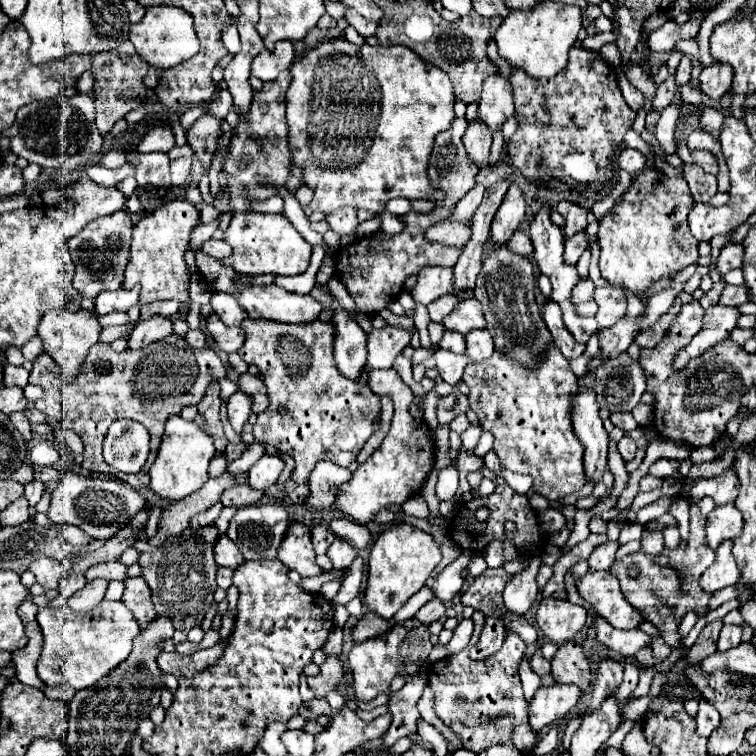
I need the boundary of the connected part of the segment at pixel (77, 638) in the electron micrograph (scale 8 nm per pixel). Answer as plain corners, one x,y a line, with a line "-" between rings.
102,600
94,612
76,612
64,608
40,608
36,620
44,634
44,648
38,660
38,676
46,686
68,682
74,690
90,688
132,652
132,640
142,632
132,612
122,600

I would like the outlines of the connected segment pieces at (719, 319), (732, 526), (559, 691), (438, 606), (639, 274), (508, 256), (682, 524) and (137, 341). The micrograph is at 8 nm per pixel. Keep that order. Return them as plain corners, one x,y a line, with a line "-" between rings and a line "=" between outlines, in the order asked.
722,304
708,308
704,314
702,330
692,338
692,342
684,350
680,350
680,354
674,360
674,368
684,368
690,358
700,356
706,348
728,338
730,332
734,330
738,318
740,318
738,308
724,308
=
734,504
716,506
712,510
712,516
708,516
708,524
706,524
708,546
712,546
716,550
722,540
736,538
740,534
742,526
744,526
742,514
=
552,684
540,686
530,702
530,724
532,730
540,732
548,724
564,718
578,702
582,690
574,684
=
434,598
432,602
428,602
424,608
420,608
418,612
416,612
416,620
420,620
420,622
424,622
424,624
430,624
430,622
434,622
434,620
438,620
438,618
442,618
444,616
444,612
446,612
446,606
444,606
444,602
440,600
440,598
=
644,170
640,172
630,190
622,196
618,204
614,204
612,212
602,216
600,230
598,230
598,244
600,244
600,272
602,276
614,286
626,286
638,296
644,296
644,290
666,274
676,274
688,264
698,260
698,240
688,232
688,212
692,210
694,200
688,190
684,178
668,178
660,170
=
508,246
490,250
484,256
474,294
476,300
482,304
484,318
488,322
486,328
494,338
496,350
504,350
506,354
528,366
552,342
552,336
542,320
540,306
536,300
536,278
530,258
516,256
508,250
=
674,497
669,512
677,519
678,529
682,540
689,536
689,505
685,498
=
150,316
150,318
144,318
140,320
132,334
130,334
130,342
128,346
130,348
142,348
154,340
160,340
168,334
172,334
172,318
166,318
166,316

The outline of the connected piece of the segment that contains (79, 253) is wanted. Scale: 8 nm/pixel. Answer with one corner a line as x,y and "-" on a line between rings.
126,210
108,214
88,222
76,236
70,238
70,254
76,264
74,288
84,298
96,298
104,290
116,290
124,282
124,268
128,264
128,248
132,242
132,218

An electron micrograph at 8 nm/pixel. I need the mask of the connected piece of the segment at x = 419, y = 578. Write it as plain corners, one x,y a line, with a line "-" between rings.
410,524
386,526
384,532
376,538
368,558
368,586
364,604
378,616
390,620
398,612
398,608
426,584
440,560
440,546
424,530
418,530

